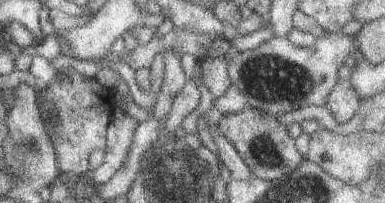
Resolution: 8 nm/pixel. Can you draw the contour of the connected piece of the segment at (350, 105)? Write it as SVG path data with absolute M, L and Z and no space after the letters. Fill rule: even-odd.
M339 79L328 95L325 105L338 123L346 123L358 111L361 100L358 93L356 93L356 89L352 87L350 79Z

